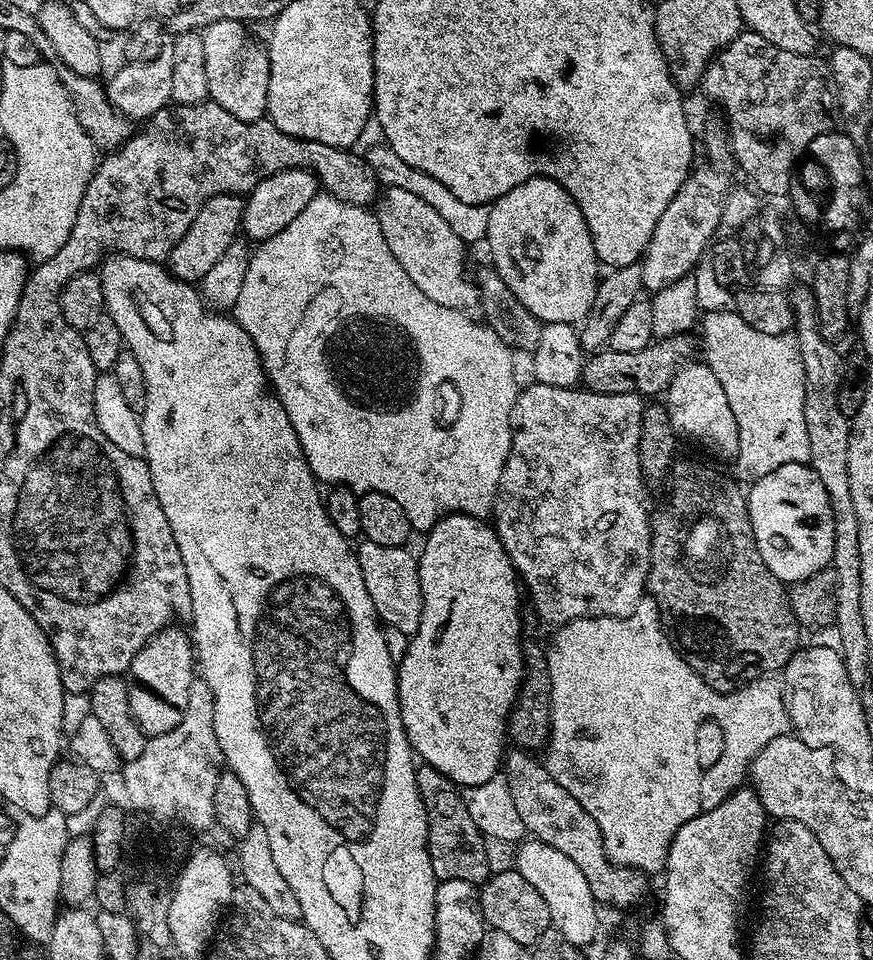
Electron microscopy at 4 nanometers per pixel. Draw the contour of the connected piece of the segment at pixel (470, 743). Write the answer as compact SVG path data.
M453 512L451 516L441 516L423 537L424 549L418 552L424 595L422 618L396 669L400 717L413 753L465 789L482 786L482 782L490 782L501 771L508 715L524 678L520 636L522 584L495 527L484 523L488 522Z

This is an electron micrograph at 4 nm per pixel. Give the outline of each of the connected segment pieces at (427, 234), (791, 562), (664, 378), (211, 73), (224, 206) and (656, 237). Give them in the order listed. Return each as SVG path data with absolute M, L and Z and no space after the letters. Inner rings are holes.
M385 187L374 211L390 254L398 258L398 266L406 270L410 282L414 282L430 302L461 310L477 307L478 293L473 277L464 269L466 244L437 210L407 190Z
M783 464L778 470L770 470L766 478L758 478L747 489L748 513L754 526L754 538L758 542L758 554L762 554L762 562L770 566L770 574L785 584L797 584L802 578L810 578L810 574L818 574L818 570L829 567L834 554L834 514L830 510L830 498L822 481L808 464Z
M681 336L657 339L647 344L642 350L623 352L622 350L597 351L589 355L584 362L582 384L587 391L602 394L630 394L635 392L641 398L656 398L668 391L671 380L681 368L689 363L698 352L698 344L691 340L692 336ZM658 395L658 396L656 396ZM652 396L652 397L648 397Z
M220 20L210 24L202 33L205 49L206 80L209 99L229 111L239 121L256 121L263 119L267 113L269 94L269 58L267 49L254 40L248 32L249 27L232 20Z
M218 194L207 200L186 234L172 247L166 261L172 275L187 284L195 285L206 274L210 274L210 269L217 264L218 258L222 258L223 252L238 238L244 222L245 203L245 197L240 194Z
M716 164L709 168L699 168L689 172L678 194L674 194L670 206L666 206L662 218L658 218L654 234L650 234L648 249L644 252L641 263L643 287L649 293L658 293L687 277L692 272L691 268L700 259L705 259L713 242L712 235L720 227L724 203L729 196L730 181L728 182L727 174Z

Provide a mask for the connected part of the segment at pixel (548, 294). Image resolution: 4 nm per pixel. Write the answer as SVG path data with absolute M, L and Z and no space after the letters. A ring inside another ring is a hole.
M535 176L522 182L522 186L514 186L510 194L502 194L502 198L493 200L490 205L486 245L492 255L491 267L504 279L518 302L522 302L522 306L526 306L526 310L530 310L537 320L544 324L562 322L575 325L583 321L591 310L596 285L602 277L602 265L589 243L589 230L578 202L570 198L568 191L550 178Z

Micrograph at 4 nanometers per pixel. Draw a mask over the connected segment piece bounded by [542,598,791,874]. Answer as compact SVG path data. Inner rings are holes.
M651 598L641 600L639 606L628 616L595 616L585 620L572 620L569 624L559 625L553 632L556 633L552 636L552 645L547 645L546 648L548 673L552 687L552 733L548 735L546 745L548 757L543 757L542 763L554 778L554 782L558 782L562 790L574 794L574 798L578 798L578 802L588 811L590 818L598 822L598 830L604 839L604 849L608 857L612 859L612 863L620 864L623 868L637 868L639 872L645 874L663 873L668 863L668 851L674 834L678 834L678 830L682 830L682 826L686 826L686 822L690 822L690 818L697 816L700 811L713 809L719 803L724 802L730 794L743 787L748 767L757 753L774 738L787 735L791 731L783 687L777 679L775 681L772 678L758 678L742 688L738 686L729 692L714 691L680 657L680 653L676 651L676 645L672 643L664 627L664 621L660 619L660 610L655 600ZM711 720L716 721L722 730L722 751L717 761L702 770L697 751L698 730L701 723Z

